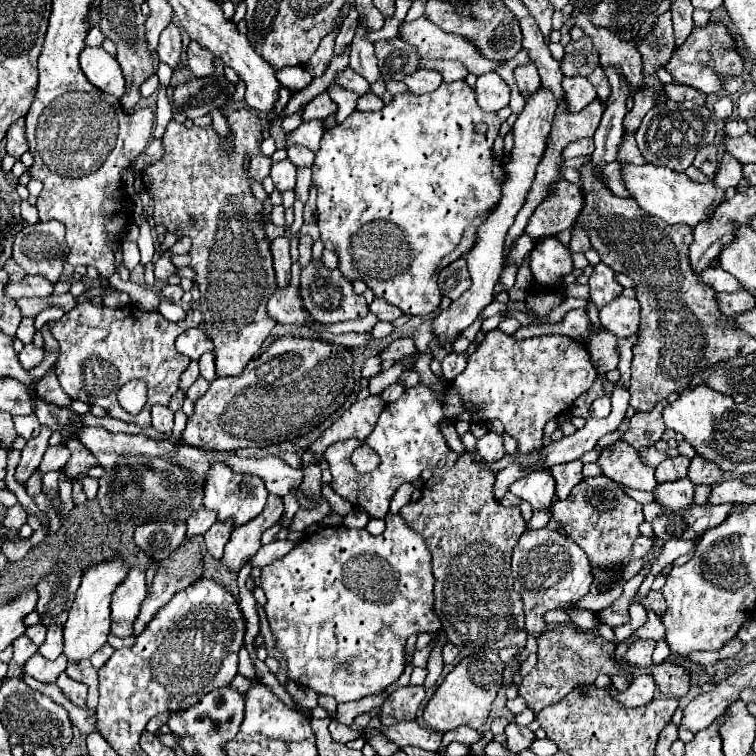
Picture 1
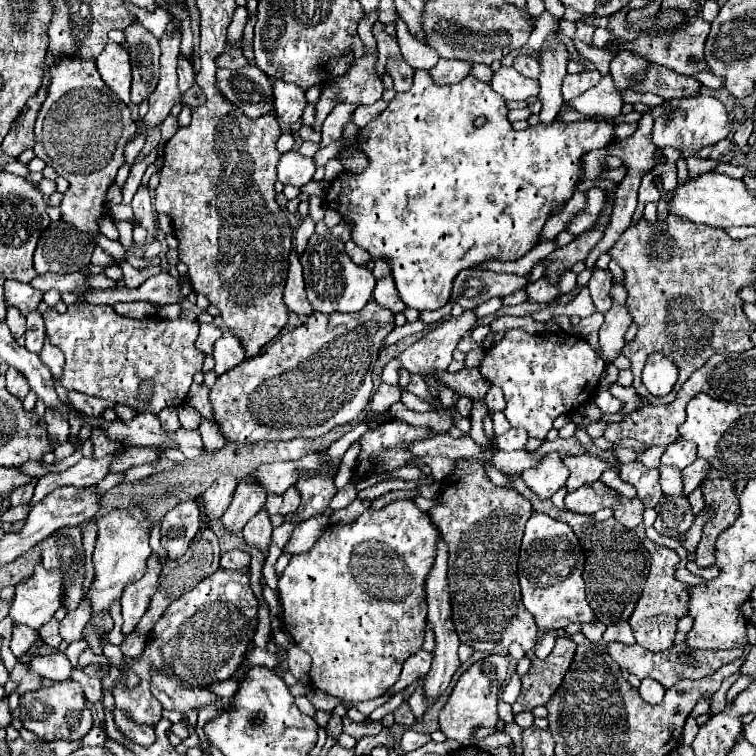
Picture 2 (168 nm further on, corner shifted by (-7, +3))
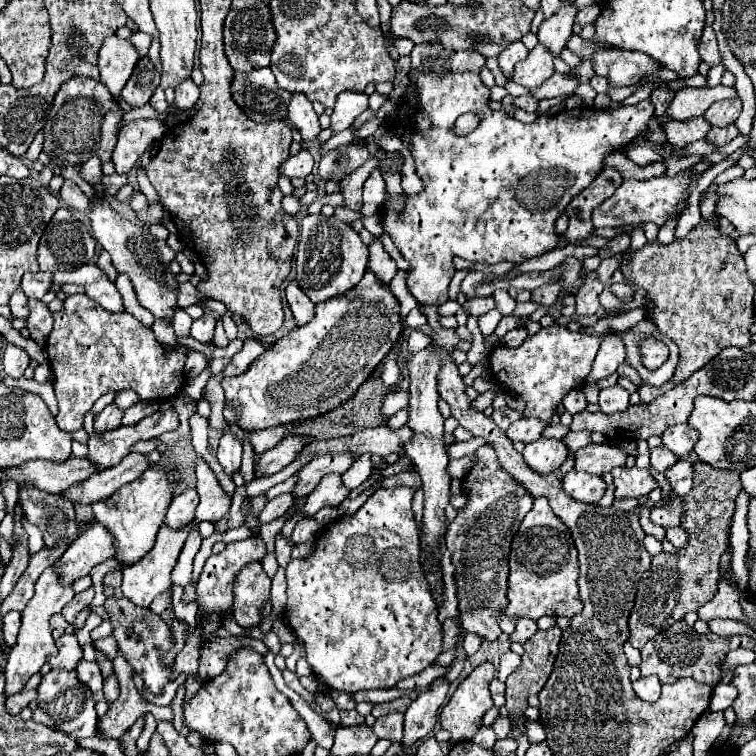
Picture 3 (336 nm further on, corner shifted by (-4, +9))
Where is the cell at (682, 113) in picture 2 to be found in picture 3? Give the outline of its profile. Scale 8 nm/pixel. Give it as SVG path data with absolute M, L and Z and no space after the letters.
M721 100L715 102L707 108L707 112L703 114L703 118L711 124L711 126L729 126L731 122L735 122L741 114L741 100Z

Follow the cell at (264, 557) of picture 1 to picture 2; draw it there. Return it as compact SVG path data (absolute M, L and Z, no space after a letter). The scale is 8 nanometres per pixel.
M324 514L300 522L300 524L294 528L292 538L290 538L290 542L286 544L284 552L290 552L290 554L308 552L308 550L314 546L314 542L322 536L322 532L324 532L324 528L326 528L328 524L330 524L330 520L328 520L328 516L324 516Z

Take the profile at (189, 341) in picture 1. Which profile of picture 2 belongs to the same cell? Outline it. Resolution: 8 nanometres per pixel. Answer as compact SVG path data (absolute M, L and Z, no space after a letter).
M200 324L200 336L196 340L196 346L204 354L212 354L212 346L220 336L222 336L222 330L216 324Z

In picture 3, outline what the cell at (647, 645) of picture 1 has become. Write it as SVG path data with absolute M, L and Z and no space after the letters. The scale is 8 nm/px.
M693 462L693 488L683 496L684 517L680 526L689 533L685 548L677 554L661 552L653 556L651 568L639 580L635 606L629 616L629 642L643 648L661 630L679 622L689 610L697 610L717 592L719 560L729 544L729 524L735 514L735 498L741 492L739 472L719 472L703 462Z

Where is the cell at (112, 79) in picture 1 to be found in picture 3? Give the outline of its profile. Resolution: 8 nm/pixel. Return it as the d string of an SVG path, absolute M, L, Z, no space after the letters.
M109 36L107 40L103 40L97 66L101 82L109 88L113 98L121 96L121 90L127 84L137 60L139 54L129 40L121 40L117 36Z

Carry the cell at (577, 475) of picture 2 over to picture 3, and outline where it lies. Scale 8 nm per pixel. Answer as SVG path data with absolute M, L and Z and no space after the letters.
M589 444L575 452L575 470L583 470L589 474L605 474L611 472L615 466L625 466L627 454L609 444Z

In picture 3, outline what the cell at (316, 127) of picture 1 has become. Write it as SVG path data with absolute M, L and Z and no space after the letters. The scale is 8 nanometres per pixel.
M343 92L331 114L331 130L333 134L343 132L351 126L353 118L367 110L367 94L365 92Z

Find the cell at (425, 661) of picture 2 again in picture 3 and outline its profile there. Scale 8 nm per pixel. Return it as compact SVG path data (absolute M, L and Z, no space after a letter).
M459 618L455 620L445 620L443 622L443 652L451 650L457 642L457 634L459 634Z

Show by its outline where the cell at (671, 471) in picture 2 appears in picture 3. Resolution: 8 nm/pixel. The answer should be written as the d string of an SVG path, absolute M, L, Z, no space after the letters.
M657 446L649 452L651 452L651 468L661 472L661 474L667 472L667 468L671 468L671 464L677 462L677 456L673 452L669 452L667 448L663 448L663 446Z

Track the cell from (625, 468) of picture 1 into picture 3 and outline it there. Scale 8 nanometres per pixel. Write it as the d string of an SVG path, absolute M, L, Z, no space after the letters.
M613 468L613 482L615 482L615 498L637 498L641 494L649 494L651 490L659 488L657 480L649 474L647 468Z

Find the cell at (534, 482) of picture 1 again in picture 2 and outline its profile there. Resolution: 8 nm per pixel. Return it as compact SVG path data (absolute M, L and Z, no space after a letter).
M558 452L542 456L538 466L522 472L522 480L542 500L548 500L560 486L564 486L566 478L568 478L568 468L564 466Z

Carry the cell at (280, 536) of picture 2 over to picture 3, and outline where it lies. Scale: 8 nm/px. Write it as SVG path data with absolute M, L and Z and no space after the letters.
M277 534L275 536L275 554L277 554L277 562L279 566L285 566L291 558L291 548L293 548L293 542L289 538L285 538L283 534Z

